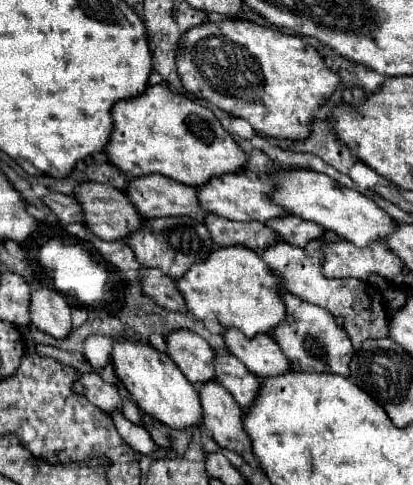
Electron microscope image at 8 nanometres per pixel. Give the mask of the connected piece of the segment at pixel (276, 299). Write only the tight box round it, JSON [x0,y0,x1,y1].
[177,245,287,337]

